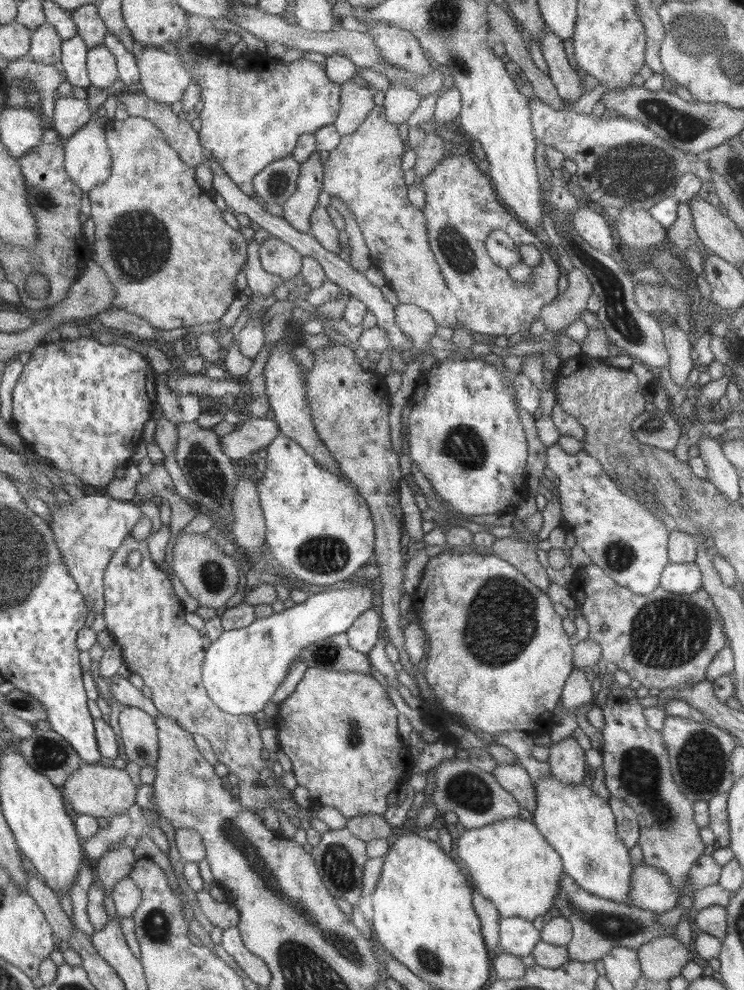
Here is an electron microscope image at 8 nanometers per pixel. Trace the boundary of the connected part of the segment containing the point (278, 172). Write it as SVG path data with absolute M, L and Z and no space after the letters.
M288 156L271 162L253 178L253 190L265 202L283 206L296 190L300 163Z

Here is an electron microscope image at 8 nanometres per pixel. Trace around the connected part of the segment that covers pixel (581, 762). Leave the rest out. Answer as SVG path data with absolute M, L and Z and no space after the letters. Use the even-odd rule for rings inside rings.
M574 736L552 743L547 762L553 776L567 785L582 783L588 772L585 750L578 745Z

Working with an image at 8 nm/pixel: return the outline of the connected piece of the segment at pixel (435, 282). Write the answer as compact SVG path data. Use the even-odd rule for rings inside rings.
M375 105L353 133L341 136L339 145L323 162L322 189L341 198L352 211L369 248L372 266L383 270L386 284L396 292L399 302L425 310L437 326L454 329L460 324L456 316L459 301L448 288L431 251L423 209L408 201L400 167L405 144L398 135L398 127L388 122L384 113L384 106Z

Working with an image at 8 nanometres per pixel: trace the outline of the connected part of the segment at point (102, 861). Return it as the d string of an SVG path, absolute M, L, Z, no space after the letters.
M124 841L114 848L104 853L102 858L99 858L98 867L98 881L104 888L104 904L108 919L116 919L117 912L115 911L114 901L112 901L111 888L121 878L128 877L132 870L135 870L135 863L138 862L133 855L133 849L128 847Z

